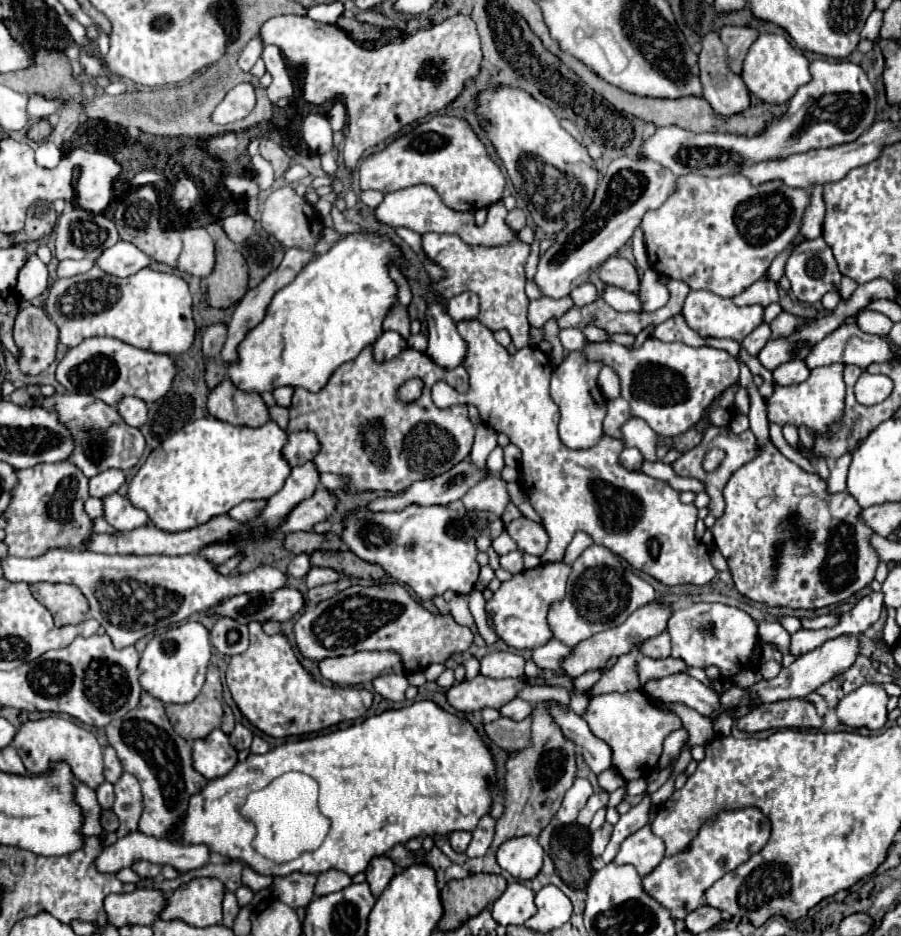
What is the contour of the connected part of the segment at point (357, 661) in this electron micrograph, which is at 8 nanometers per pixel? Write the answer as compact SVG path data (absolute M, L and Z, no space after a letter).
M355 652L351 656L323 658L317 668L325 680L339 686L357 686L383 674L403 674L399 656L391 652Z

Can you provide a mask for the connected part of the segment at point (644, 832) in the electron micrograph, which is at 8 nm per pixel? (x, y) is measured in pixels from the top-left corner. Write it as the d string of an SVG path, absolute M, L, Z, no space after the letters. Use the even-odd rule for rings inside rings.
M649 824L627 836L615 856L617 864L633 864L641 876L649 874L665 856L665 844L657 838Z

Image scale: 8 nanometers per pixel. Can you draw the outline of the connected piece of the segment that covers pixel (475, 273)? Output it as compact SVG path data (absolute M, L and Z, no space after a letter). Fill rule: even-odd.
M423 234L423 250L431 260L441 264L447 270L447 278L437 282L437 292L445 298L459 296L467 290L475 292L481 298L481 312L479 322L489 330L507 330L513 338L517 350L529 346L531 342L531 326L527 322L527 306L529 298L525 296L525 260L531 252L529 244L515 242L509 246L495 246L495 248L473 248L465 244L455 234Z

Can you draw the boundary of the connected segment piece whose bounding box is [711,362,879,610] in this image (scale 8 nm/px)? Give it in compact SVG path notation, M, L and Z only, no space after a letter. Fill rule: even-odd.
M739 362L739 368L739 386L745 386L751 398L749 420L751 432L757 438L757 456L733 472L723 490L727 504L725 514L711 528L715 548L725 556L739 594L755 602L767 604L771 608L777 606L793 610L817 610L823 606L843 604L855 592L869 586L875 578L879 556L869 546L869 536L873 530L859 522L861 506L855 502L855 498L851 498L851 494L827 494L825 482L817 474L807 474L777 450L769 436L765 400L759 394L759 388L753 384L753 374L745 362Z

